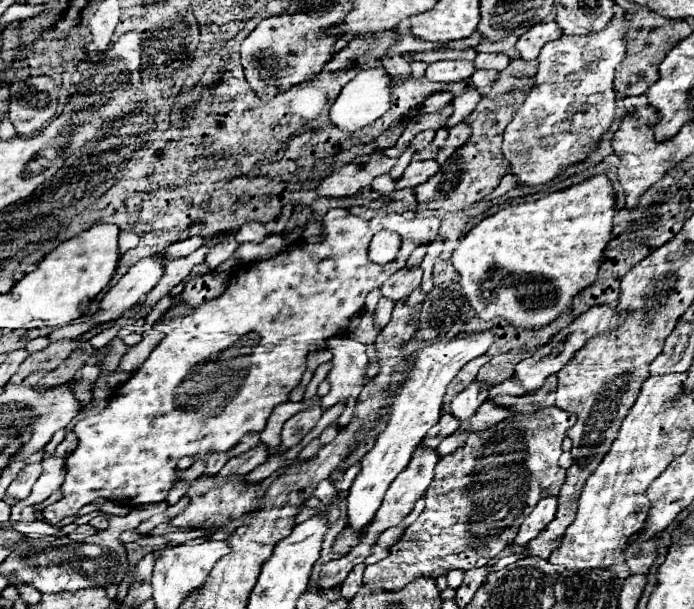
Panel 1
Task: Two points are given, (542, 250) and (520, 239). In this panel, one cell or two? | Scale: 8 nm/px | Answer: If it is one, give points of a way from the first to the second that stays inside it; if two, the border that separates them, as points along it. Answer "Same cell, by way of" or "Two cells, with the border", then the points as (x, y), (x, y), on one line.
Same cell, by way of (530, 252)

